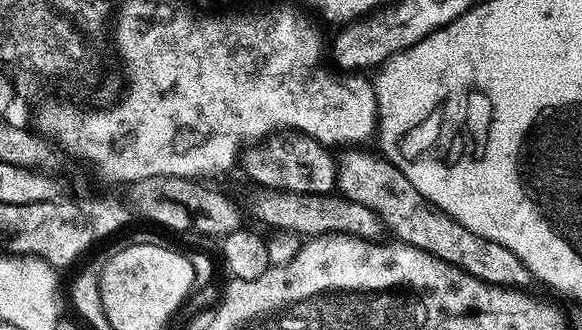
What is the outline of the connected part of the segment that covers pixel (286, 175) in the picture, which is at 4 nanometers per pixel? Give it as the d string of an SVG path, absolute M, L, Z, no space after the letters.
M286 130L249 145L240 157L240 168L256 183L263 184L266 190L325 196L335 191L338 182L336 156L330 152L333 151L327 145L316 142L310 136Z

